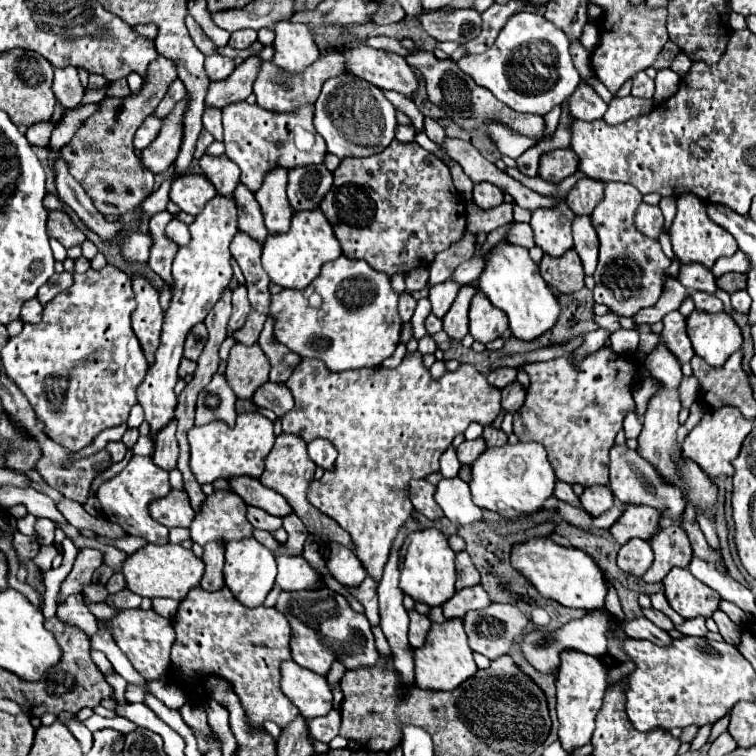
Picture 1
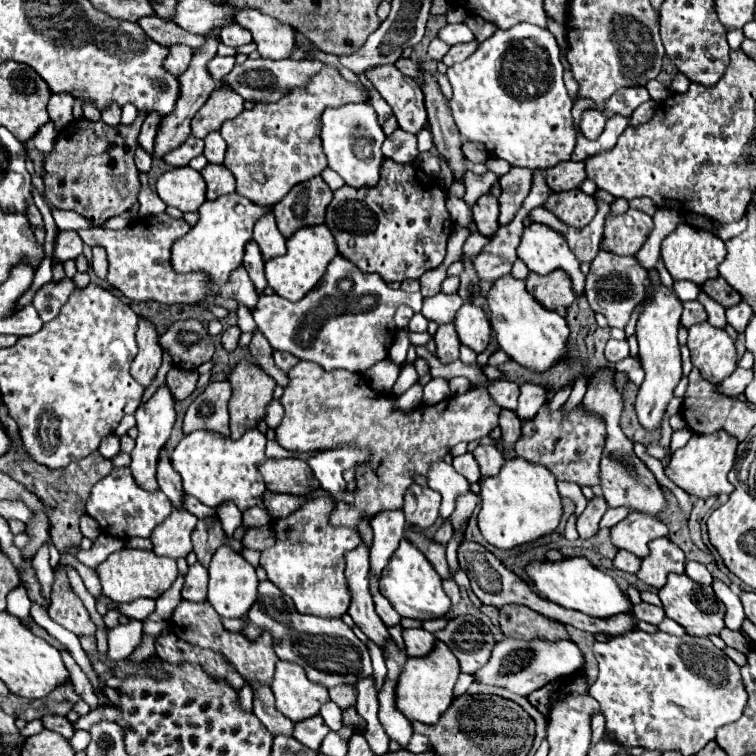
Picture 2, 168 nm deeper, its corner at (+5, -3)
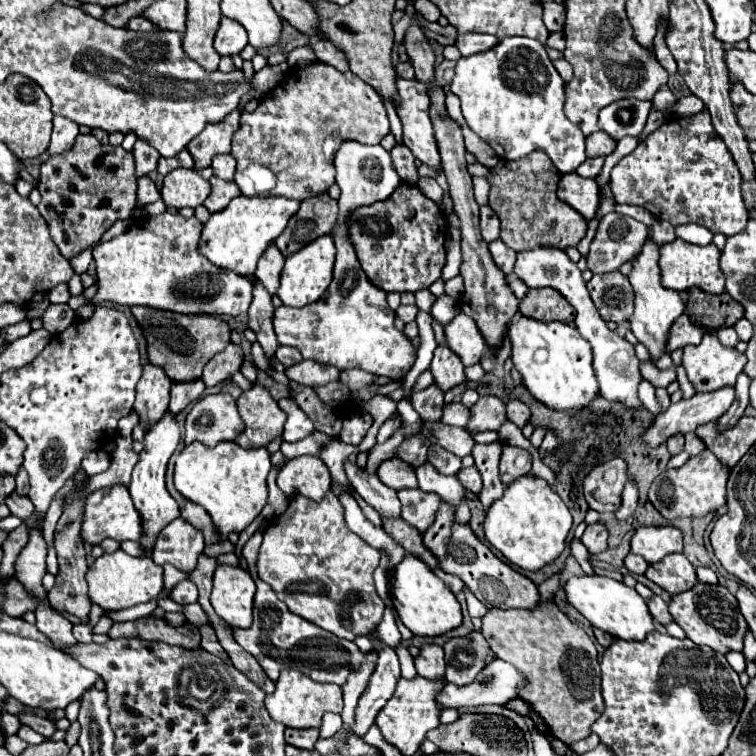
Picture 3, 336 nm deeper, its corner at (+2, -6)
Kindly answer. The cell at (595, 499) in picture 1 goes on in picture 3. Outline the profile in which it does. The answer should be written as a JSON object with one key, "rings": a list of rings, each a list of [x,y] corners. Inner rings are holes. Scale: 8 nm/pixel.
{"rings":[[[595,523],[595,525],[587,525],[581,541],[587,547],[587,551],[591,555],[595,555],[595,553],[601,553],[607,549],[607,537],[609,537],[607,527],[603,523]]]}

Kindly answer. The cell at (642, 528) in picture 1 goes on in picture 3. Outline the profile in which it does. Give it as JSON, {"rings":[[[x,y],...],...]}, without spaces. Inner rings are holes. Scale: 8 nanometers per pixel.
{"rings":[[[639,527],[631,539],[631,553],[645,557],[649,563],[657,563],[665,555],[681,551],[683,535],[673,527]]]}

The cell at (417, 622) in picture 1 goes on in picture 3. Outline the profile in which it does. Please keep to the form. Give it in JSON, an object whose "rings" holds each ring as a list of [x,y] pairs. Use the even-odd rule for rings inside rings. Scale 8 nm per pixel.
{"rings":[[[425,645],[415,659],[417,675],[425,679],[443,679],[445,675],[445,659],[443,659],[443,649],[439,645]]]}

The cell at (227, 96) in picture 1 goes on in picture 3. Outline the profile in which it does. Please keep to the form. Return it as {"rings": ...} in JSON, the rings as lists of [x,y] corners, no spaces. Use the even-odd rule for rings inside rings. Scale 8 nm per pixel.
{"rings":[[[235,109],[221,123],[207,125],[189,143],[189,153],[191,153],[193,161],[195,161],[195,171],[209,167],[211,165],[211,159],[215,155],[229,153],[231,151],[231,137],[239,129],[239,117],[241,117],[241,111]]]}

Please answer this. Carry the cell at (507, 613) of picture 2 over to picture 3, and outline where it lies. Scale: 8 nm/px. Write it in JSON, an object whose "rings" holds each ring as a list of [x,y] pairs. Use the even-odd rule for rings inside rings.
{"rings":[[[553,575],[549,581],[539,585],[541,601],[535,609],[489,609],[489,613],[483,617],[483,637],[487,639],[493,653],[511,663],[517,671],[521,671],[525,685],[519,687],[519,699],[523,699],[543,721],[547,727],[547,733],[565,745],[577,743],[591,735],[591,725],[599,715],[603,713],[603,697],[601,697],[601,669],[597,661],[597,649],[595,643],[589,639],[589,635],[575,625],[553,601],[555,593],[559,589],[559,575]]]}

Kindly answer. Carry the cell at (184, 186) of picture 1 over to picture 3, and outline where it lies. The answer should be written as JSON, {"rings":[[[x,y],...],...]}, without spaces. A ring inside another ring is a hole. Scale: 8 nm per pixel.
{"rings":[[[175,169],[165,175],[161,197],[167,207],[199,207],[209,197],[209,181],[195,169]]]}

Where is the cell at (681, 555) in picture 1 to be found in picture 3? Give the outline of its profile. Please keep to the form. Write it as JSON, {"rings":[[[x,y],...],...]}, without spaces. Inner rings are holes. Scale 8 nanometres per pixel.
{"rings":[[[681,553],[667,555],[663,561],[653,563],[647,569],[645,577],[651,579],[653,583],[657,583],[661,589],[673,593],[673,595],[689,591],[697,583],[695,567]]]}

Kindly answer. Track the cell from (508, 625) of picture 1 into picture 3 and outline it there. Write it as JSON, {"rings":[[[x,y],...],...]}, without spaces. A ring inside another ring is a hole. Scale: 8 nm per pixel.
{"rings":[[[471,631],[465,639],[451,639],[445,645],[445,679],[455,685],[467,685],[483,669],[483,659],[489,653],[489,645],[481,633]]]}

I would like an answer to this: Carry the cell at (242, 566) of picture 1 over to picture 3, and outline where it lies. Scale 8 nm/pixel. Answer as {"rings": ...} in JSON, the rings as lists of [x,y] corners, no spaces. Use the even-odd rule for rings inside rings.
{"rings":[[[219,565],[213,575],[211,605],[231,627],[251,627],[255,583],[241,567]]]}

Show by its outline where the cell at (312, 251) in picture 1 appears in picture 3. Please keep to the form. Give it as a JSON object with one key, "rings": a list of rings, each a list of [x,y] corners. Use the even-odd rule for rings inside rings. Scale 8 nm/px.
{"rings":[[[323,235],[323,237],[315,239],[313,243],[309,243],[307,247],[299,249],[297,253],[293,253],[285,259],[285,267],[283,267],[283,273],[281,273],[281,287],[279,287],[277,295],[289,307],[303,307],[303,305],[319,301],[323,297],[323,293],[327,291],[329,283],[331,283],[333,263],[335,263],[333,237]]]}

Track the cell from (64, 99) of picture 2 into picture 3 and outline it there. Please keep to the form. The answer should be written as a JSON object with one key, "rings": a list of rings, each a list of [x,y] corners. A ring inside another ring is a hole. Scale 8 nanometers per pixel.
{"rings":[[[55,117],[53,119],[53,135],[51,135],[49,153],[51,155],[61,155],[63,151],[71,149],[75,145],[77,135],[79,135],[79,127],[71,119]]]}

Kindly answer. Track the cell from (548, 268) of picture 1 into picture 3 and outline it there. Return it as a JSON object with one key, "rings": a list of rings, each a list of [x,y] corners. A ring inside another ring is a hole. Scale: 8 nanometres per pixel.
{"rings":[[[529,289],[519,305],[519,313],[543,323],[571,323],[575,319],[575,309],[567,305],[563,295],[559,295],[559,291],[555,289]]]}

